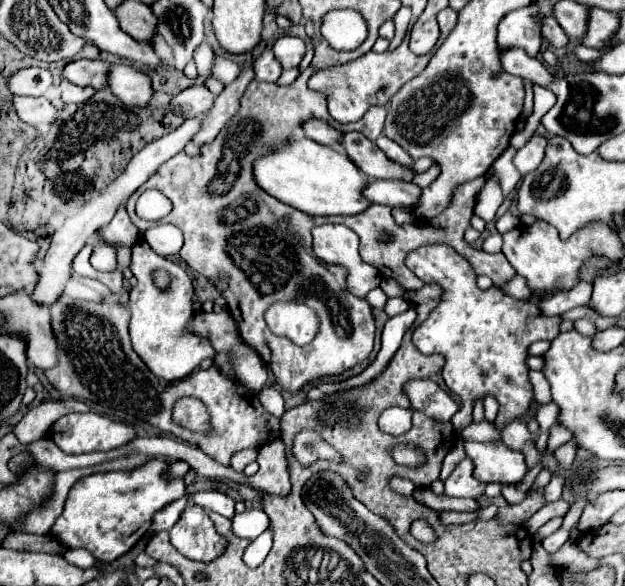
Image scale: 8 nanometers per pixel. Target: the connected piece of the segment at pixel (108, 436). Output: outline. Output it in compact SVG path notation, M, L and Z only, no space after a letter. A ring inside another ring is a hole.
M86 412L86 414L68 414L60 418L52 426L50 438L64 452L82 454L126 446L136 438L136 430L130 424L116 422L108 416Z

